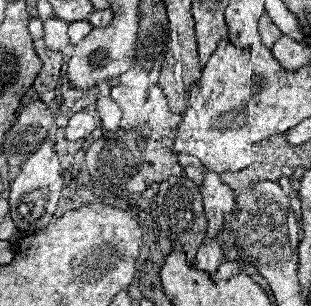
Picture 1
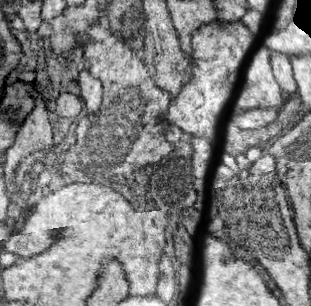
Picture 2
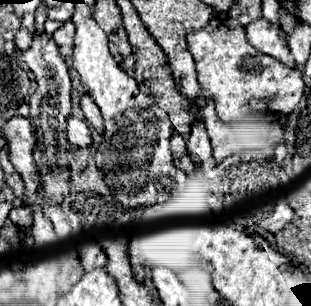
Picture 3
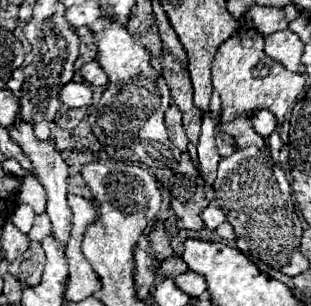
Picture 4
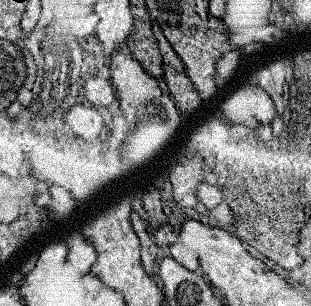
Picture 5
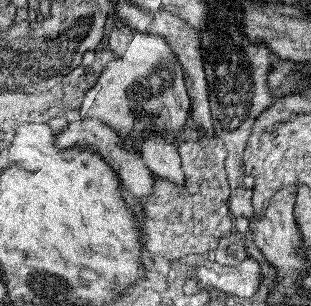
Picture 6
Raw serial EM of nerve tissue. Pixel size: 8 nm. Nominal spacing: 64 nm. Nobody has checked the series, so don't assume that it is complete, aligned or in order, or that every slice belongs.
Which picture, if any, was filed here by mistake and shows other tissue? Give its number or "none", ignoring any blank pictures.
6

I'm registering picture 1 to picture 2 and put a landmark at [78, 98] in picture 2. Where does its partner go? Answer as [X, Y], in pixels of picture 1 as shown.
[94, 117]

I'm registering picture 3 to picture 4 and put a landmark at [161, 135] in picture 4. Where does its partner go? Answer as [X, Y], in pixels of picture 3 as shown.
[167, 164]

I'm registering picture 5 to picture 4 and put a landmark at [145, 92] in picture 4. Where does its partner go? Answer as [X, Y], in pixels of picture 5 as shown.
[153, 110]

